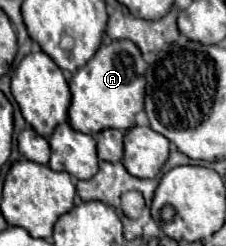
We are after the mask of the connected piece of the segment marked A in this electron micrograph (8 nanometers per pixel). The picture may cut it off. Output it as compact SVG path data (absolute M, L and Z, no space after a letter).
M114 40L110 46L100 46L98 52L74 72L70 80L70 126L76 132L98 134L106 128L128 130L134 126L134 116L144 110L144 86L146 86L146 68L138 46L130 40Z

